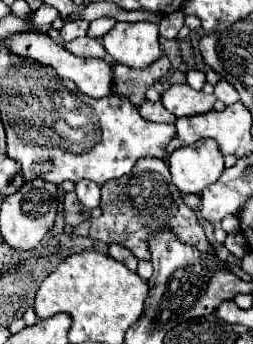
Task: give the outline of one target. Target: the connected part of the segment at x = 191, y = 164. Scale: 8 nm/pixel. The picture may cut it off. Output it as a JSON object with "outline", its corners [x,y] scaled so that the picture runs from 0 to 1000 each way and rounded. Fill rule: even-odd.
{"outline":[[[834,404],[723,422],[676,445],[668,491],[708,555],[794,561],[802,544],[874,515],[889,491],[881,445],[866,445],[866,427]]]}

